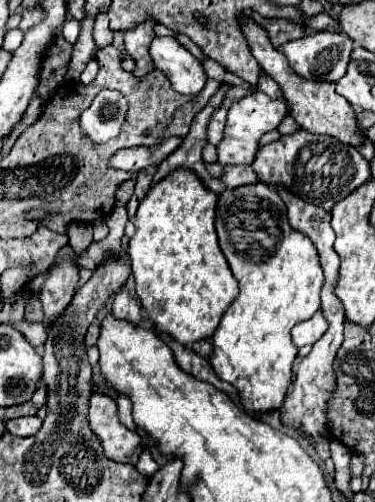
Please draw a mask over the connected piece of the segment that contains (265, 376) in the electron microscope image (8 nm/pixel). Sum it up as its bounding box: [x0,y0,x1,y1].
[210,181,324,411]

